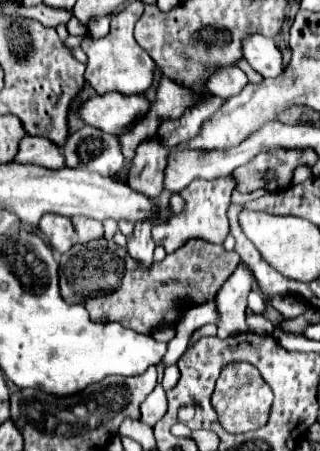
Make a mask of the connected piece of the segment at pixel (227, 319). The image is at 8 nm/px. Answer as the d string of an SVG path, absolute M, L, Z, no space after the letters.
M247 265L235 269L235 273L223 283L223 287L215 295L217 313L219 313L219 337L231 337L249 331L245 321L247 295L253 289L253 273Z

